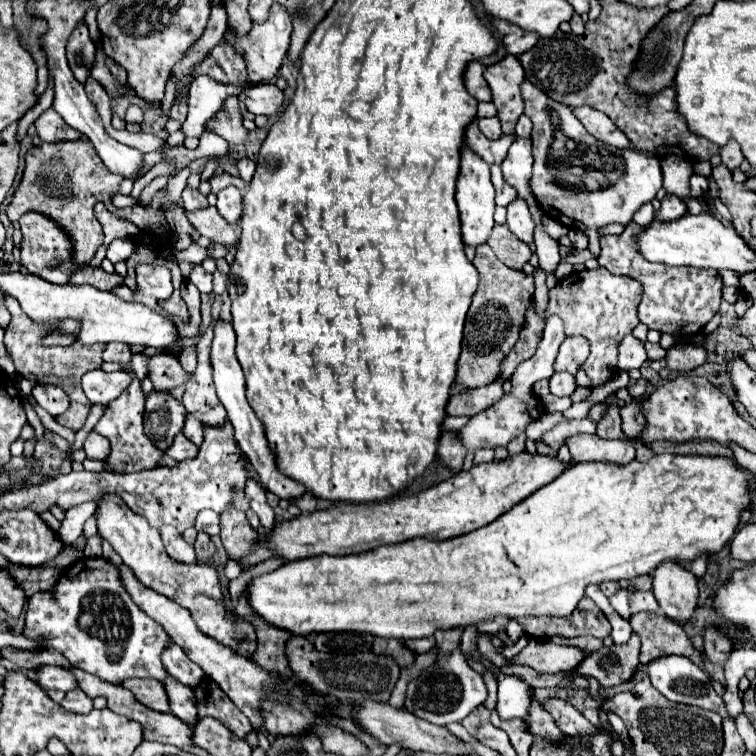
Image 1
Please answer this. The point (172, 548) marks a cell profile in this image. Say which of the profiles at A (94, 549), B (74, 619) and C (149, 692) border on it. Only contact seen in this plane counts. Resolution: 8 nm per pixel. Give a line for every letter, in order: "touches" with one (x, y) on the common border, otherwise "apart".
A: apart
B: apart
C: apart

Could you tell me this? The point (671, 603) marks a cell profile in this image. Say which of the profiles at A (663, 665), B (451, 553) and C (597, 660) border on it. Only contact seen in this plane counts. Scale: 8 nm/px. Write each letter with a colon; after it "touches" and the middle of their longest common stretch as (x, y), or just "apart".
A: apart
B: touches (665, 561)
C: apart

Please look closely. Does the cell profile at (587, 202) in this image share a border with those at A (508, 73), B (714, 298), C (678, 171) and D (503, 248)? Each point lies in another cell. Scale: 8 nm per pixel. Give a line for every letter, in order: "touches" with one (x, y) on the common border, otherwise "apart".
A: touches (521, 95)
B: touches (600, 247)
C: touches (662, 172)
D: apart

